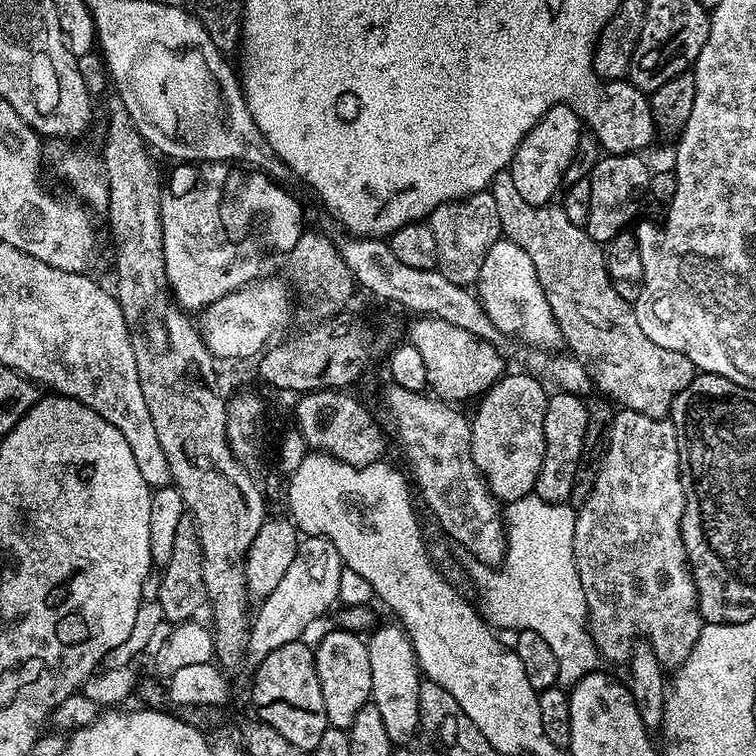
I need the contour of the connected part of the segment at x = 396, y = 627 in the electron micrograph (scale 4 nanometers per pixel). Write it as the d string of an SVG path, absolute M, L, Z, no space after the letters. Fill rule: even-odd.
M391 623L382 625L380 629L377 627L371 633L373 636L369 635L366 640L372 671L371 703L378 706L378 714L382 714L382 723L386 726L386 734L390 734L393 745L404 746L411 741L408 739L412 735L417 735L420 727L418 690L422 673L416 662L412 639L399 623Z

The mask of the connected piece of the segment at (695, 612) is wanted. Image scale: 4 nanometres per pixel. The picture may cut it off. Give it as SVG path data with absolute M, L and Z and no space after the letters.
M620 410L613 415L610 427L607 429L608 453L596 472L596 481L592 484L592 493L584 500L584 505L579 505L576 514L576 525L574 526L574 559L578 578L582 582L582 594L586 594L586 606L588 607L588 631L592 634L592 640L596 643L597 649L605 657L608 656L614 663L620 664L629 659L632 649L638 638L643 638L654 650L661 666L668 670L675 670L686 662L690 650L698 642L698 636L702 627L698 597L696 595L696 583L692 577L692 570L686 554L686 546L682 542L682 514L686 506L682 476L680 475L680 443L676 437L676 427L672 425L671 419L650 418L641 412L630 412Z

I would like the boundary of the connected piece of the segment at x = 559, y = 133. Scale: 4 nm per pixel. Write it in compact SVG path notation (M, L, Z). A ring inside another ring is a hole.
M559 104L543 113L540 121L526 134L526 138L522 138L512 159L510 171L518 194L522 194L522 199L530 202L530 206L542 208L551 205L555 196L557 199L562 188L563 174L574 156L581 133L580 113L570 106Z

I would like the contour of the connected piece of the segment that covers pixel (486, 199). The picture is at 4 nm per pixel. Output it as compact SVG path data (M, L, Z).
M491 191L475 192L473 196L466 196L452 200L448 204L438 206L426 218L430 230L434 230L434 242L438 242L438 269L456 284L472 286L477 283L482 262L486 259L487 251L496 240L501 239L502 233L498 222L498 205L494 203Z

